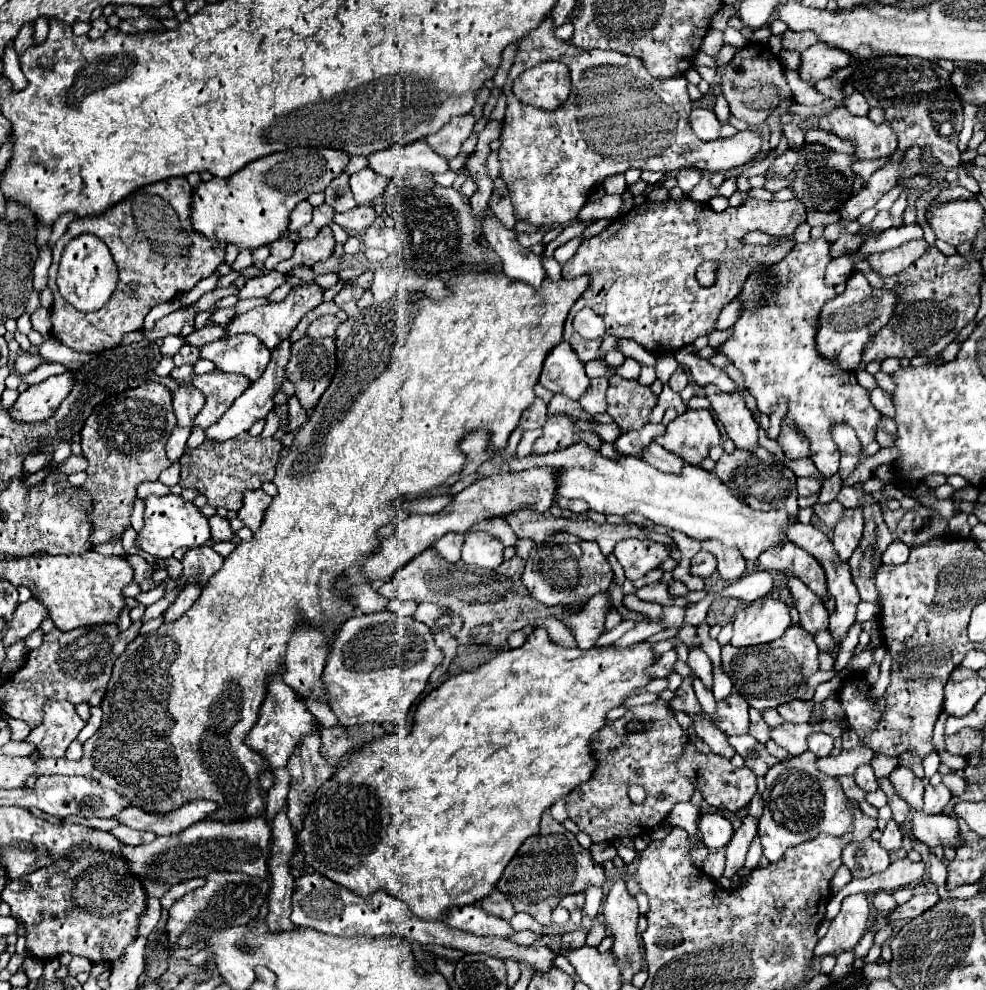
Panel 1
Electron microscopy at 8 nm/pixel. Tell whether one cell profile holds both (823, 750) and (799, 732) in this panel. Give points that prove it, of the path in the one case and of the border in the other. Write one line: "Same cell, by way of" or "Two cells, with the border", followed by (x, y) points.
Two cells, with the border (808, 751), (807, 740), (812, 733), (823, 732), (834, 738)

